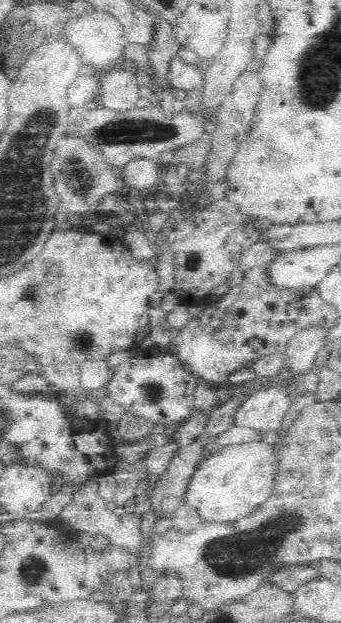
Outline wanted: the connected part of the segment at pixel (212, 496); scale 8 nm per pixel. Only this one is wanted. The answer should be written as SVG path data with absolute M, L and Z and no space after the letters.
M266 441L236 442L206 454L192 475L184 502L196 508L202 515L201 520L206 521L234 522L250 514L268 501L272 489L276 488L280 456L274 449L274 445Z

